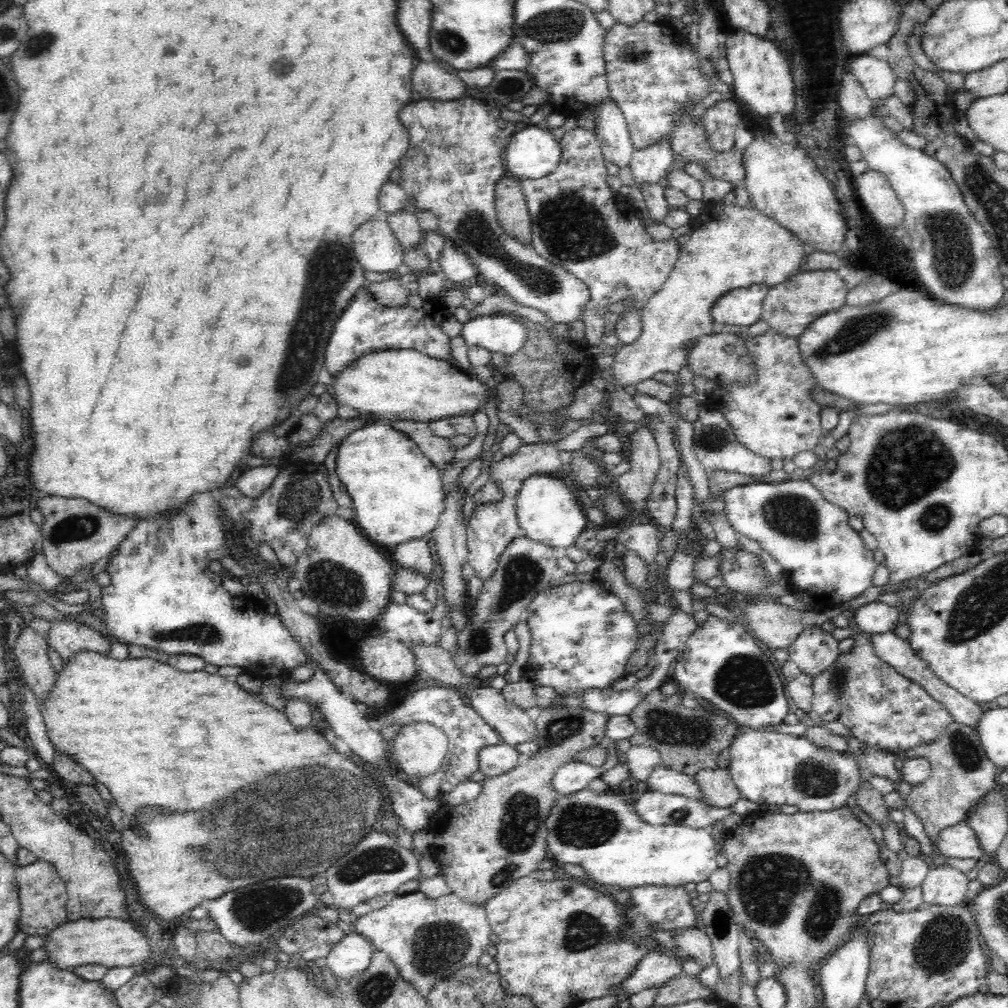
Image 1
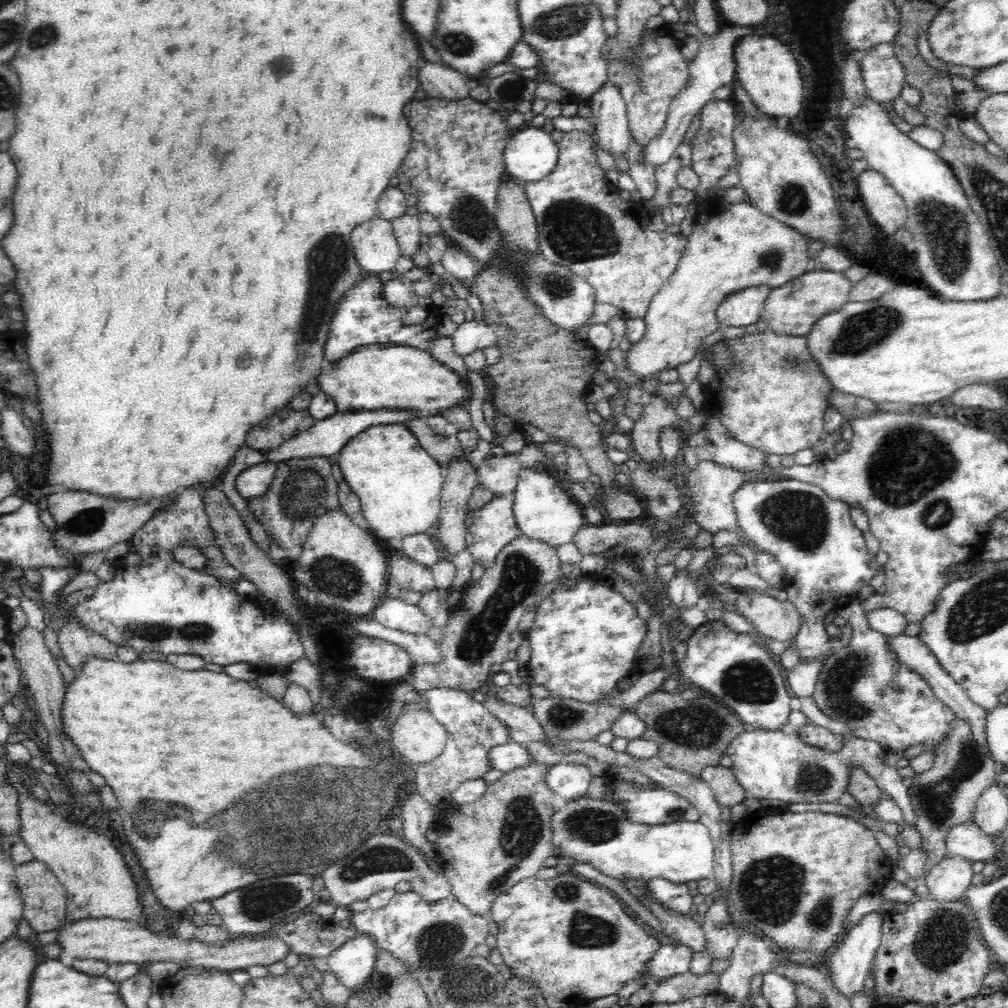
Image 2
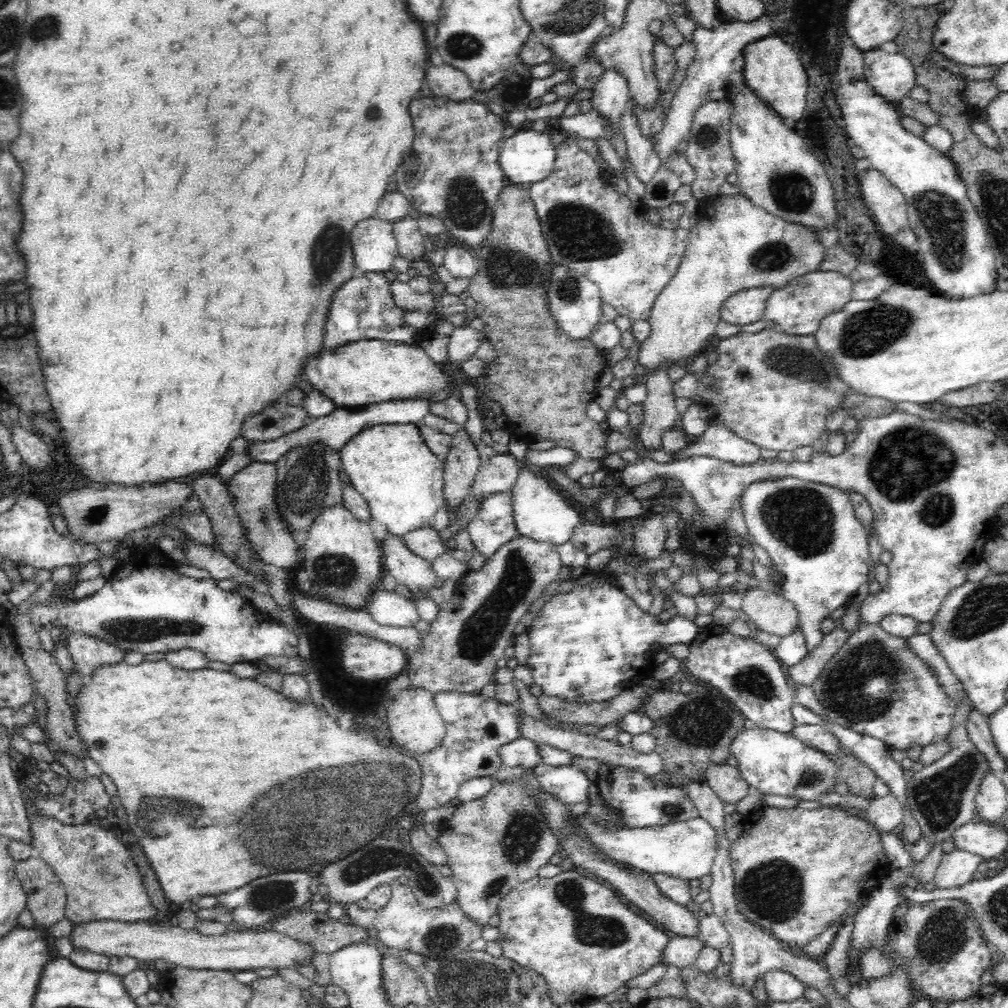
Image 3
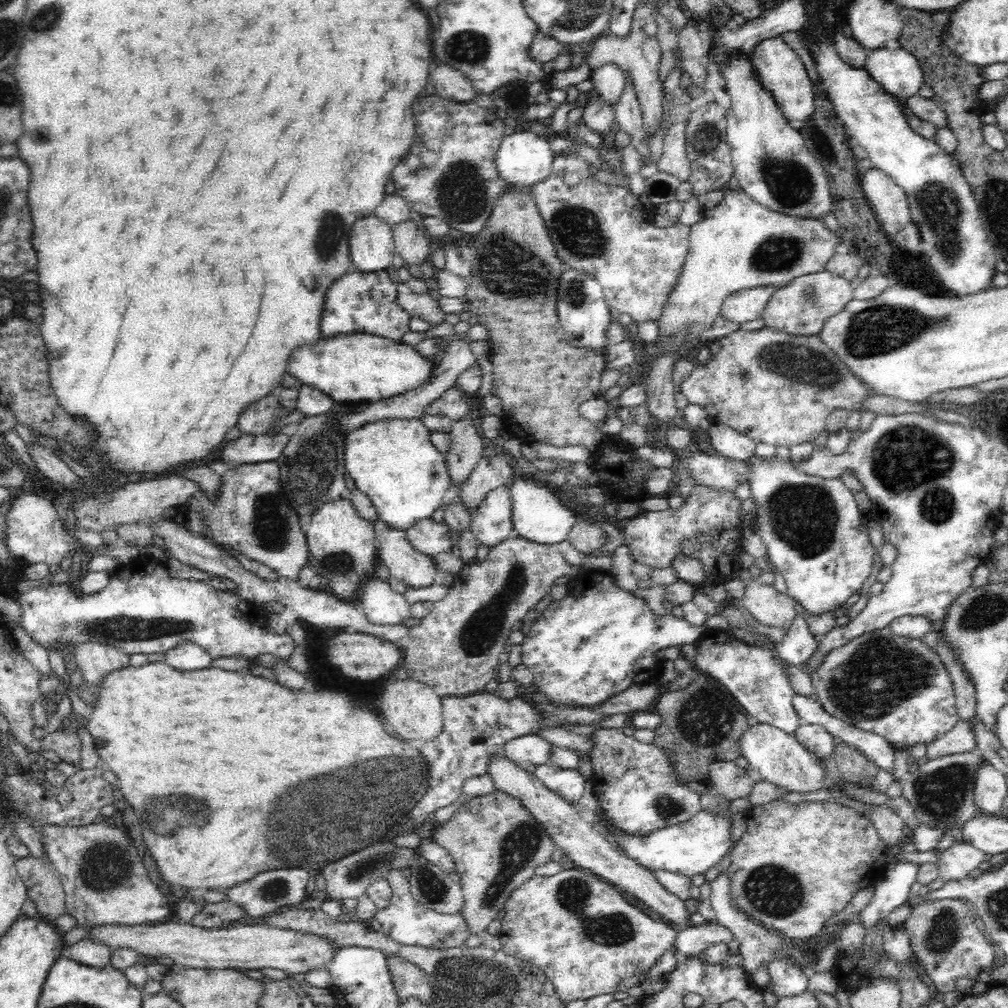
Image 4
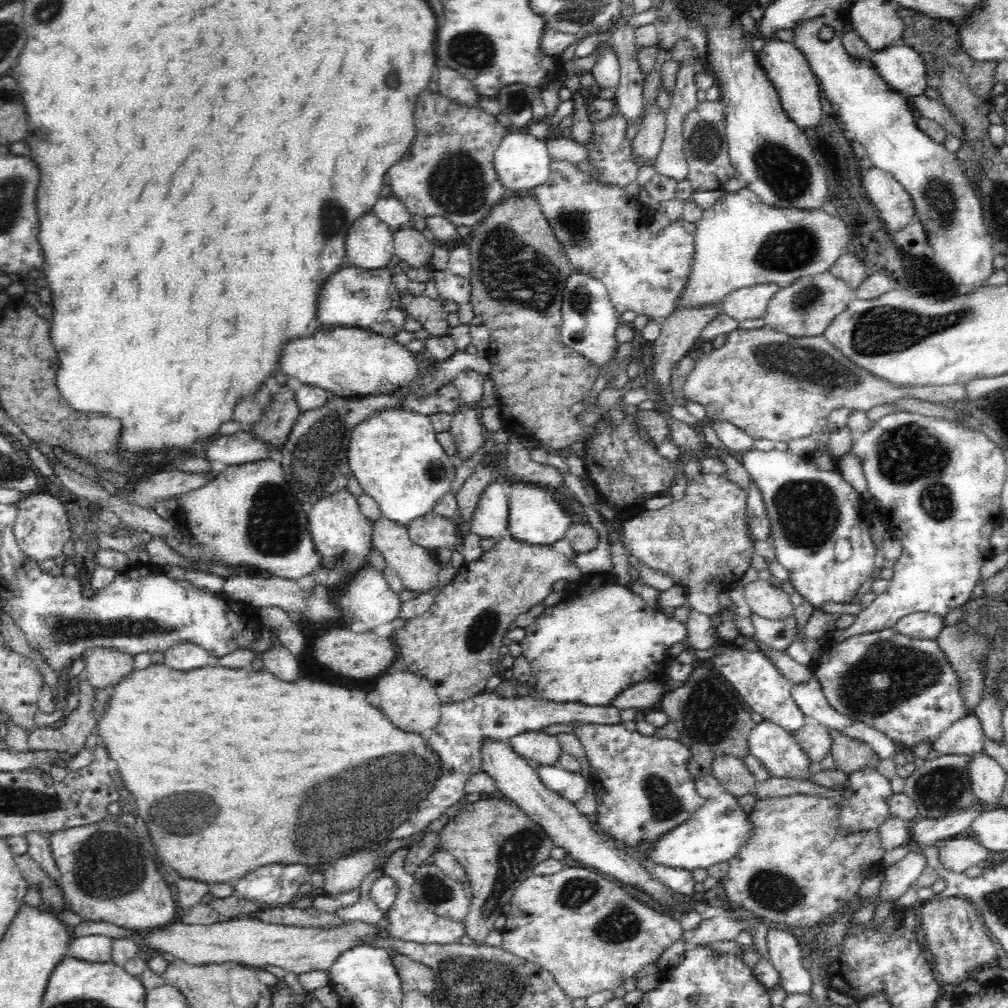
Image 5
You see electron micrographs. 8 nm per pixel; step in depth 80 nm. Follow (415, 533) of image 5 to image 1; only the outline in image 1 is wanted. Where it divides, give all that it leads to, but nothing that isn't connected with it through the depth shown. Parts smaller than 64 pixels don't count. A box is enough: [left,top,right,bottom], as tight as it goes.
[392,538,437,575]

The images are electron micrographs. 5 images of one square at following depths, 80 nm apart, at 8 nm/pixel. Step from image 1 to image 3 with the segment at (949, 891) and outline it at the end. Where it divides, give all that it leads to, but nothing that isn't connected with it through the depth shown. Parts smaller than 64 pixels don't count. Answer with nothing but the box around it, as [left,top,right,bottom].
[933,848,984,888]

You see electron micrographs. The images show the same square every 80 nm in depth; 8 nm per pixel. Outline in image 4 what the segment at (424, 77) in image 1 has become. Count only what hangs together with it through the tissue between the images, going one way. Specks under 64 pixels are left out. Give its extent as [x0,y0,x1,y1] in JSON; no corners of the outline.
[429,64,477,102]

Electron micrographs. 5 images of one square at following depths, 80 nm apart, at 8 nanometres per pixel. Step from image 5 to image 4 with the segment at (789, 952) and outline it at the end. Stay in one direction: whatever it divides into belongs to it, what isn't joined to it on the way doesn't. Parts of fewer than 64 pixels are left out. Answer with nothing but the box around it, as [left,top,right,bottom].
[766,953,809,999]

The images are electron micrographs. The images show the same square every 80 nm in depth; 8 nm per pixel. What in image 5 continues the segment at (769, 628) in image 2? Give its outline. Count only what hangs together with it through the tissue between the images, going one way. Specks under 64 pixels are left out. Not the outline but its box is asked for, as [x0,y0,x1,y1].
[743,579,795,620]

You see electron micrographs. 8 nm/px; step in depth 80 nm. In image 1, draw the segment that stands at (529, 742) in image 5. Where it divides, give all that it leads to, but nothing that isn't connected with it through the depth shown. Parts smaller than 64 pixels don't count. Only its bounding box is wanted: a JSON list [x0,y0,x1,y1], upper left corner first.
[478,743,523,777]

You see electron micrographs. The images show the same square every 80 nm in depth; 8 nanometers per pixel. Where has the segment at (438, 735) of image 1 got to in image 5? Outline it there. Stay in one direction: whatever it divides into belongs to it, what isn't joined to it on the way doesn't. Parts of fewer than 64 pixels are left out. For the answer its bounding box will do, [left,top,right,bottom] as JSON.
[378,668,442,734]

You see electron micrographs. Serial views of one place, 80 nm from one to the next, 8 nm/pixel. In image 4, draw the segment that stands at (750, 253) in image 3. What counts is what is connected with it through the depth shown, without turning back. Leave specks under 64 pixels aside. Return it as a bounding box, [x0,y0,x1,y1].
[654,189,840,355]

